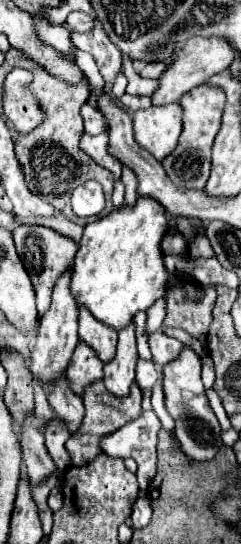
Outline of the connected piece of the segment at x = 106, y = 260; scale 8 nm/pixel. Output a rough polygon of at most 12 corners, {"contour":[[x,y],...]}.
{"contour":[[152,198],[84,228],[78,306],[114,330],[166,292]]}

